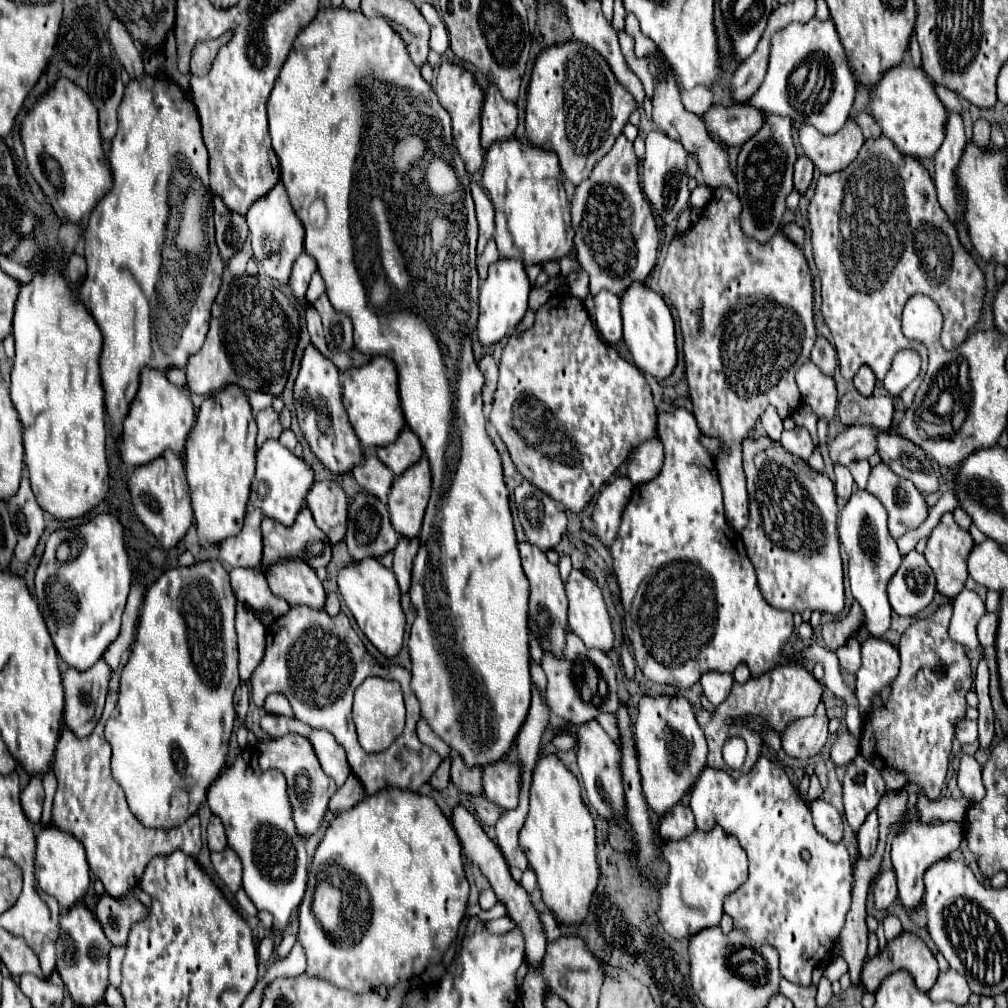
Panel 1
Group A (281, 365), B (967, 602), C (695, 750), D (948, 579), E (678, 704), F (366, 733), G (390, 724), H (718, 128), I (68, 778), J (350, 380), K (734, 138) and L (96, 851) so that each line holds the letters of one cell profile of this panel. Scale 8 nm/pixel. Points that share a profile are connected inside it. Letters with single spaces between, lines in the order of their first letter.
A
B
C E
D
F G
H K
I L
J

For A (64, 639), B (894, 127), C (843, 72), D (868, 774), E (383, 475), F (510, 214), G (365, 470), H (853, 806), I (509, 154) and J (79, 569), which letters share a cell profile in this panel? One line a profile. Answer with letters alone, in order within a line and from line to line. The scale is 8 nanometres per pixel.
A J
B
C
D H
E G
F I

